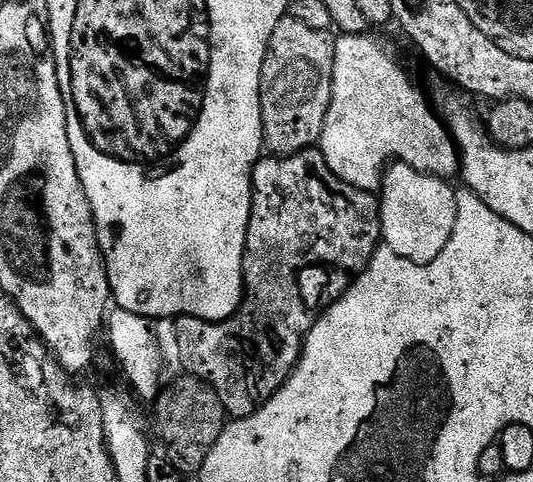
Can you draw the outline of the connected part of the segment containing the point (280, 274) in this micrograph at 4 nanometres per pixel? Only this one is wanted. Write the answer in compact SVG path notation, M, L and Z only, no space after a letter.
M318 148L302 149L288 157L260 156L251 172L251 214L247 251L243 255L243 303L227 321L174 318L182 368L217 391L228 418L253 415L287 382L287 376L303 354L303 341L315 326L317 314L345 295L352 281L367 268L382 236L378 196L365 189L355 189L333 175Z

